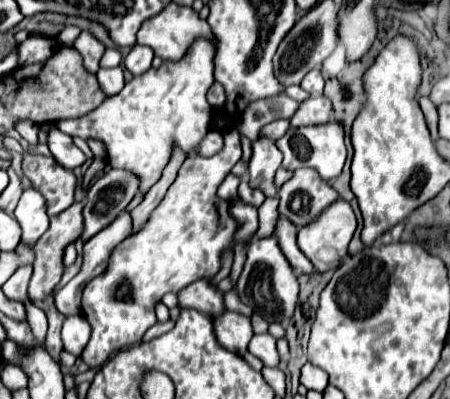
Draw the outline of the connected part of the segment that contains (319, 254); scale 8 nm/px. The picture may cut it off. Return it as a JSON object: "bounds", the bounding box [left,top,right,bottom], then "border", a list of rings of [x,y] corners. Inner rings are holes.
{"bounds":[297,199,357,271],"border":[[[339,199],[337,203],[333,203],[333,207],[325,209],[325,215],[321,215],[321,219],[317,219],[317,223],[309,223],[309,227],[299,229],[297,245],[309,257],[309,261],[315,265],[317,271],[327,271],[331,267],[335,269],[339,259],[343,259],[347,255],[347,245],[355,233],[355,227],[357,227],[357,221],[355,221],[351,205],[343,199]]]}

